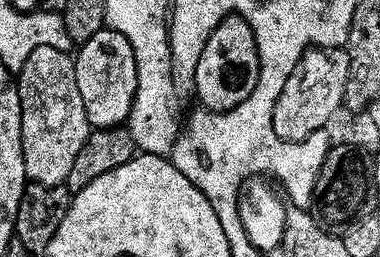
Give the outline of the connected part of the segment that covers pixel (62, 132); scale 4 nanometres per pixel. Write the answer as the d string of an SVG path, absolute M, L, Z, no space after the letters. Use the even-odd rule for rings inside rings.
M37 46L17 74L17 87L21 102L21 150L28 181L50 188L63 184L69 170L73 170L73 158L77 158L93 130L77 90L74 55L53 46Z

